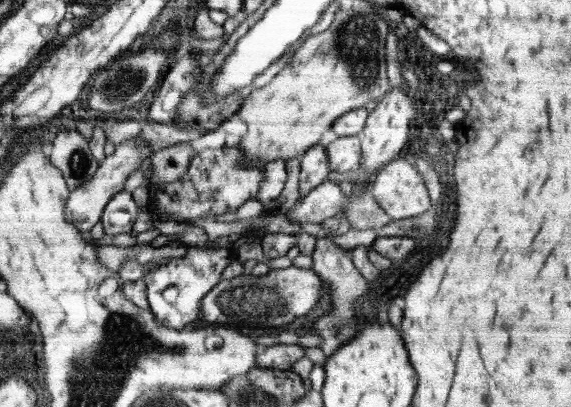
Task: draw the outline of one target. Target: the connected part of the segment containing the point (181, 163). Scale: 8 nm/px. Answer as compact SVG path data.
M190 142L177 143L169 148L151 153L150 164L153 165L153 175L149 182L149 192L158 186L183 181L190 167L193 147Z

